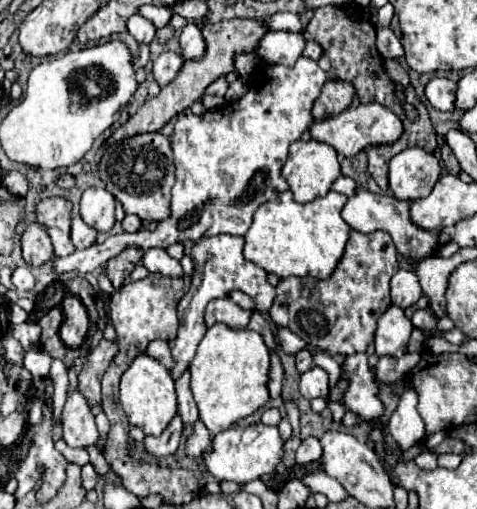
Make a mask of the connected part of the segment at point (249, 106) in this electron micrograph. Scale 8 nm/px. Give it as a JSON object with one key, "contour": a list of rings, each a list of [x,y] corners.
{"contour":[[[304,55],[294,67],[260,63],[250,77],[248,93],[238,101],[216,111],[206,111],[204,115],[182,113],[172,133],[176,183],[172,187],[170,217],[154,231],[140,229],[136,233],[110,235],[104,243],[94,243],[68,257],[58,257],[54,259],[54,269],[60,275],[68,271],[88,273],[106,265],[108,259],[116,257],[128,245],[166,249],[184,239],[198,241],[202,235],[246,235],[258,205],[288,191],[288,183],[282,179],[280,169],[288,157],[290,143],[300,139],[312,125],[312,103],[328,79],[332,79],[330,73],[322,71],[314,59]]]}

